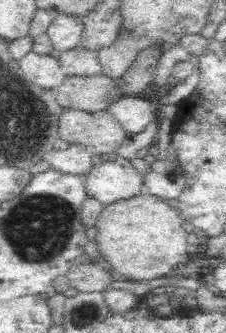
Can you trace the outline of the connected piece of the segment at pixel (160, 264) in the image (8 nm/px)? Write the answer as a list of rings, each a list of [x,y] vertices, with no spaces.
[[[137,195],[106,205],[95,224],[99,228],[95,250],[111,265],[112,272],[119,272],[129,281],[150,281],[168,276],[173,268],[190,261],[186,239],[188,229],[183,230],[185,220],[171,206],[173,203],[155,195]]]

